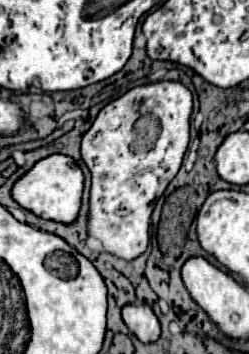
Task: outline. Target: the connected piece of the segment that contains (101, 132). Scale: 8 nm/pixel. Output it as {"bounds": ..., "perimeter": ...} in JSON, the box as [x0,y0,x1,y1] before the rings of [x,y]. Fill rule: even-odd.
{"bounds":[81,80,193,260],"perimeter":[[[161,80],[135,86],[123,96],[111,100],[83,134],[81,158],[91,172],[87,230],[91,236],[101,240],[105,252],[123,260],[133,260],[147,250],[149,220],[155,200],[165,192],[167,184],[181,168],[181,160],[189,146],[191,110],[193,96],[189,88],[181,82]],[[147,110],[157,114],[161,134],[151,150],[135,154],[129,148],[133,142],[133,124]]]}

